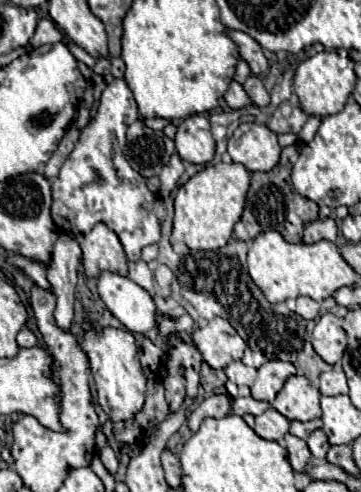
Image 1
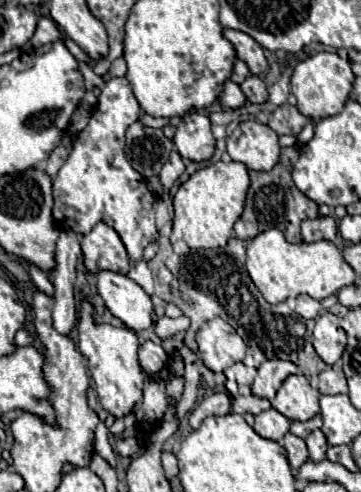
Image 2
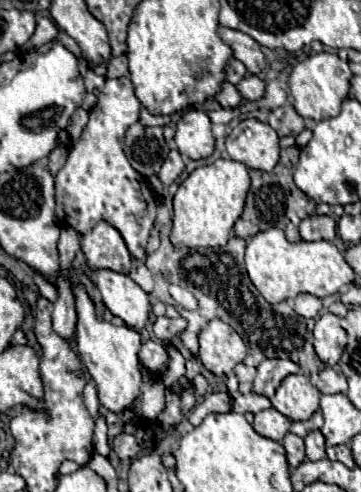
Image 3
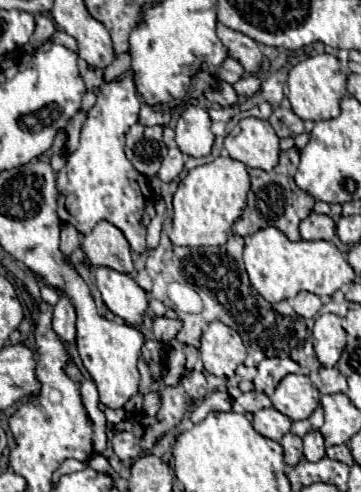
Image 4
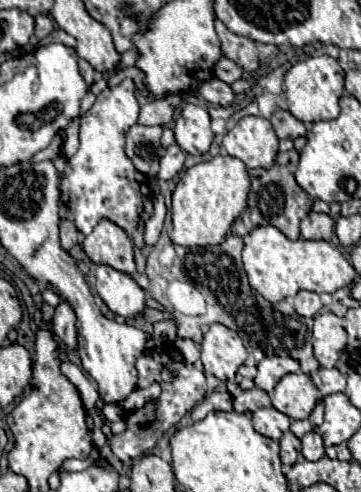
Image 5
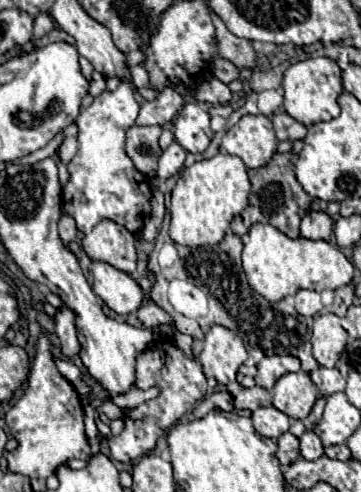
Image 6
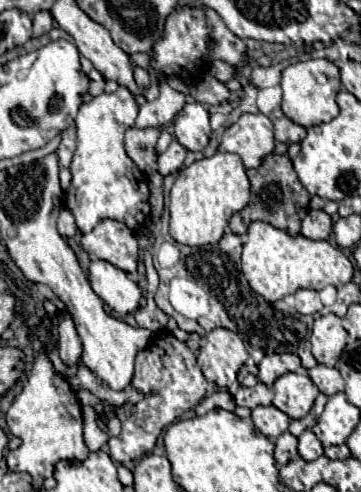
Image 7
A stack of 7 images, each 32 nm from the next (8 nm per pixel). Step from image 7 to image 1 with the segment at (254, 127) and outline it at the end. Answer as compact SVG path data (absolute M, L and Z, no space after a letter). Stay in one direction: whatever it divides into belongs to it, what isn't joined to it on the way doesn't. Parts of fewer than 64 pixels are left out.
M240 124L228 140L228 154L250 172L268 172L280 160L276 134L268 126Z

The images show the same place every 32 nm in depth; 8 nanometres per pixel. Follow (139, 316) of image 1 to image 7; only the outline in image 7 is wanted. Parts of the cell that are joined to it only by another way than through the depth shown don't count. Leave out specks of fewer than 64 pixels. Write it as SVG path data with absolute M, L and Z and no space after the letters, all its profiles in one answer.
M92 260L90 264L90 284L92 290L120 316L136 312L140 306L142 290L132 282L120 268L104 262Z

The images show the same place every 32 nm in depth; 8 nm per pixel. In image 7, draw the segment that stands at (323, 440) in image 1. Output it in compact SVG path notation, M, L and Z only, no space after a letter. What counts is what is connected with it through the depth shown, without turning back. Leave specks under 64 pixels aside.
M306 430L298 436L298 452L304 460L316 460L324 454L322 442L318 440L318 436L312 430Z

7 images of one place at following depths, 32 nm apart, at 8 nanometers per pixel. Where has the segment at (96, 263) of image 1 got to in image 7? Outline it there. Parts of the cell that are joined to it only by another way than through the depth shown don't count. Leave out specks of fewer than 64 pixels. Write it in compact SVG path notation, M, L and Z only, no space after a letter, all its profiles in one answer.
M102 220L92 232L82 236L82 248L90 258L106 260L132 274L138 264L138 242L130 228L116 220Z

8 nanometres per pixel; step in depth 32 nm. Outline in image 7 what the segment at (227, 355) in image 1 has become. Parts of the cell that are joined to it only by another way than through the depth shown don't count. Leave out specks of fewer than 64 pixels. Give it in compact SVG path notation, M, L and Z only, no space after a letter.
M214 328L204 338L204 346L198 354L198 366L208 380L218 386L228 386L236 382L236 374L246 358L248 352L238 334L228 332L226 328Z

